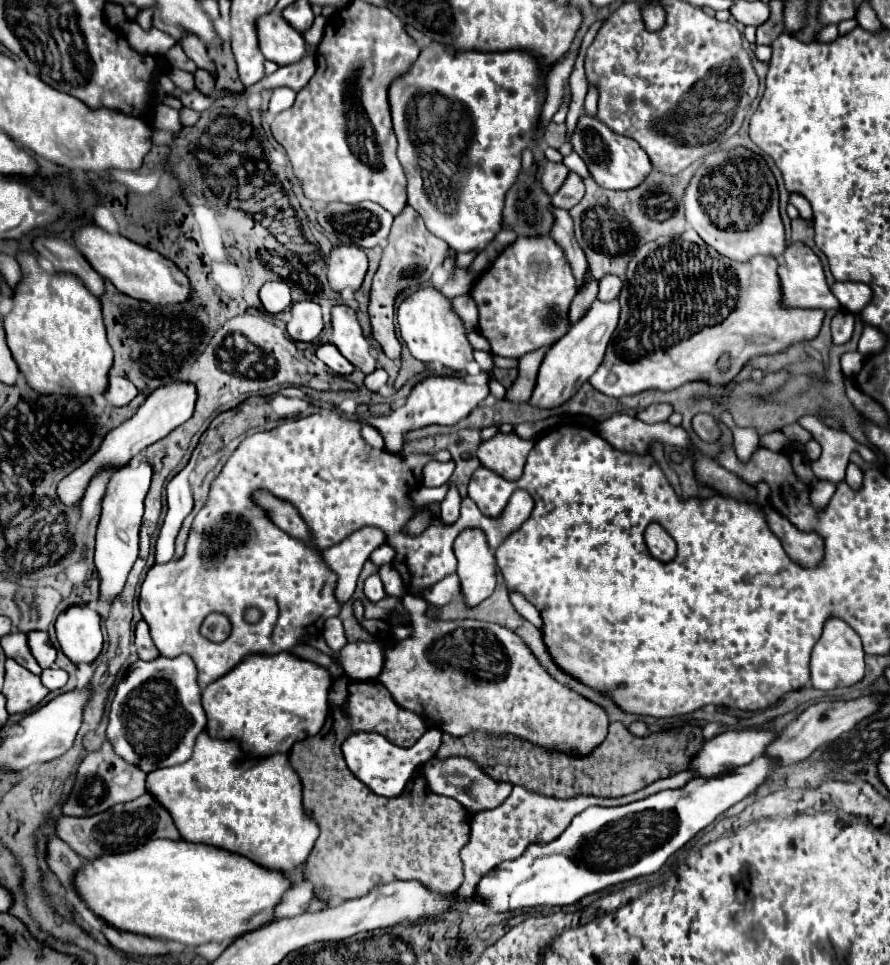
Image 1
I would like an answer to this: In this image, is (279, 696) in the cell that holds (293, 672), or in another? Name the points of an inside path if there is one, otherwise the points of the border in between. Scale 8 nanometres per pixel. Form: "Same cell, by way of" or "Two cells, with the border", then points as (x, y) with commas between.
Same cell, by way of (278, 688)

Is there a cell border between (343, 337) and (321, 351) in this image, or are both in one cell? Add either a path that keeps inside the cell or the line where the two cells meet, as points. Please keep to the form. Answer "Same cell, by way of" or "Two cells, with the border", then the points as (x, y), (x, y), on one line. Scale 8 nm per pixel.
Two cells, with the border (331, 341), (335, 344), (335, 347), (338, 347), (338, 350), (342, 353), (342, 356), (344, 356), (344, 358), (347, 358), (355, 366), (355, 368)

